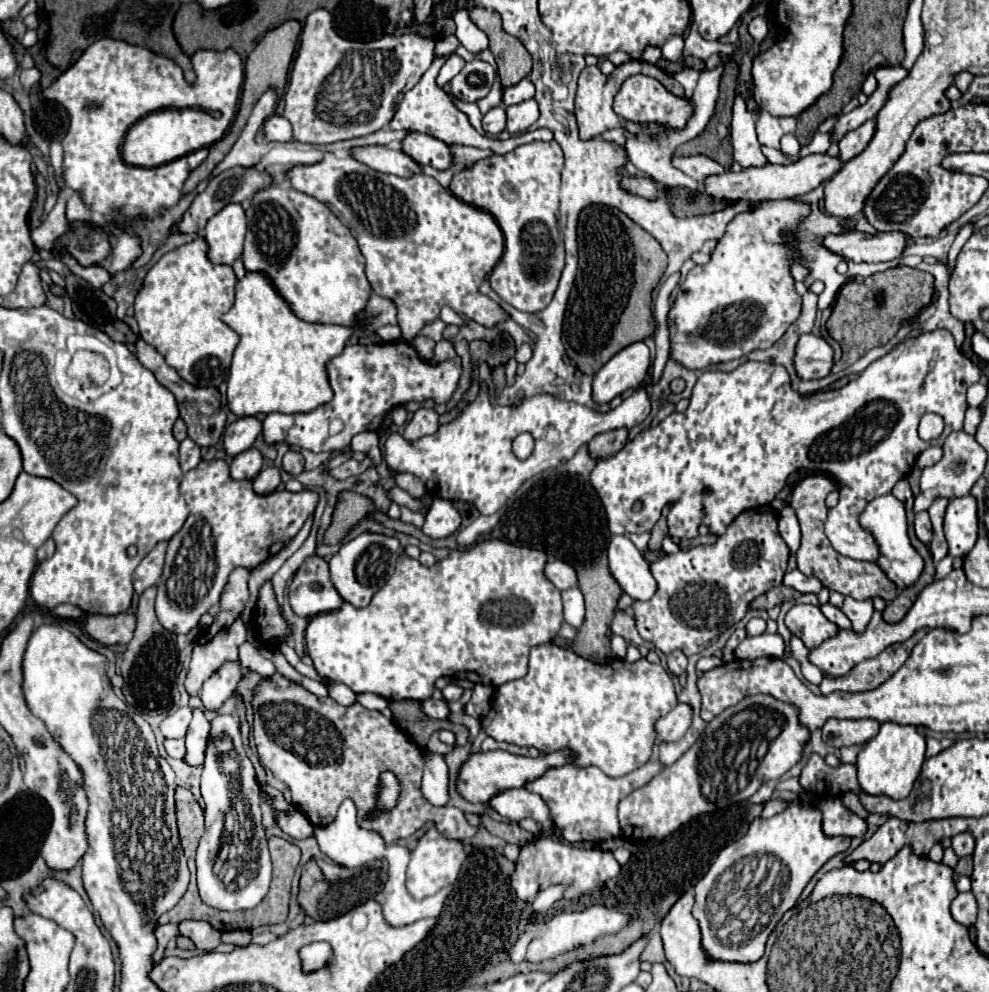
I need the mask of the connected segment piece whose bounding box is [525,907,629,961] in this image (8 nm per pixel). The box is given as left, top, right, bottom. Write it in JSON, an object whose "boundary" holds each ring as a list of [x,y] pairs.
{"boundary":[[[589,907],[587,911],[561,913],[561,915],[553,917],[549,923],[541,925],[537,939],[533,939],[529,943],[529,949],[527,949],[527,957],[525,959],[529,959],[529,961],[543,961],[543,959],[555,957],[559,953],[565,953],[567,949],[573,949],[575,945],[591,943],[595,937],[599,937],[603,933],[615,933],[627,921],[629,921],[627,915],[623,915],[623,913],[615,911],[615,909],[607,909],[607,907]]]}

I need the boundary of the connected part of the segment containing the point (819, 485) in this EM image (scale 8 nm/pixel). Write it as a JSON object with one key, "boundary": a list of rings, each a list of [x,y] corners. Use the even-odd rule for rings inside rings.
{"boundary":[[[813,475],[805,477],[801,483],[793,487],[793,497],[791,497],[791,507],[799,519],[801,525],[801,545],[797,551],[797,567],[805,575],[817,577],[827,589],[833,589],[841,595],[851,595],[853,599],[875,599],[881,597],[887,603],[897,597],[897,587],[885,577],[885,573],[875,565],[875,563],[863,563],[855,561],[851,557],[845,557],[837,553],[827,535],[825,535],[825,521],[827,521],[827,505],[825,499],[827,495],[835,489],[835,485],[829,481],[825,475]]]}

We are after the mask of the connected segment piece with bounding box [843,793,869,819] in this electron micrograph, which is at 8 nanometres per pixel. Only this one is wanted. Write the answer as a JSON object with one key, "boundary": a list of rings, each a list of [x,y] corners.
{"boundary":[[[845,793],[845,795],[843,795],[843,805],[845,805],[849,811],[857,813],[861,819],[867,819],[867,817],[869,817],[869,813],[863,809],[863,805],[859,803],[859,799],[857,799],[853,793]]]}

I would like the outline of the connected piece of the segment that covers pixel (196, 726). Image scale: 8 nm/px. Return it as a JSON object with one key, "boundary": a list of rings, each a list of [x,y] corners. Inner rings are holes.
{"boundary":[[[195,709],[189,729],[187,729],[187,735],[185,735],[187,751],[185,751],[183,761],[191,767],[201,767],[203,759],[205,759],[207,741],[209,741],[209,721],[205,719],[203,711]]]}

